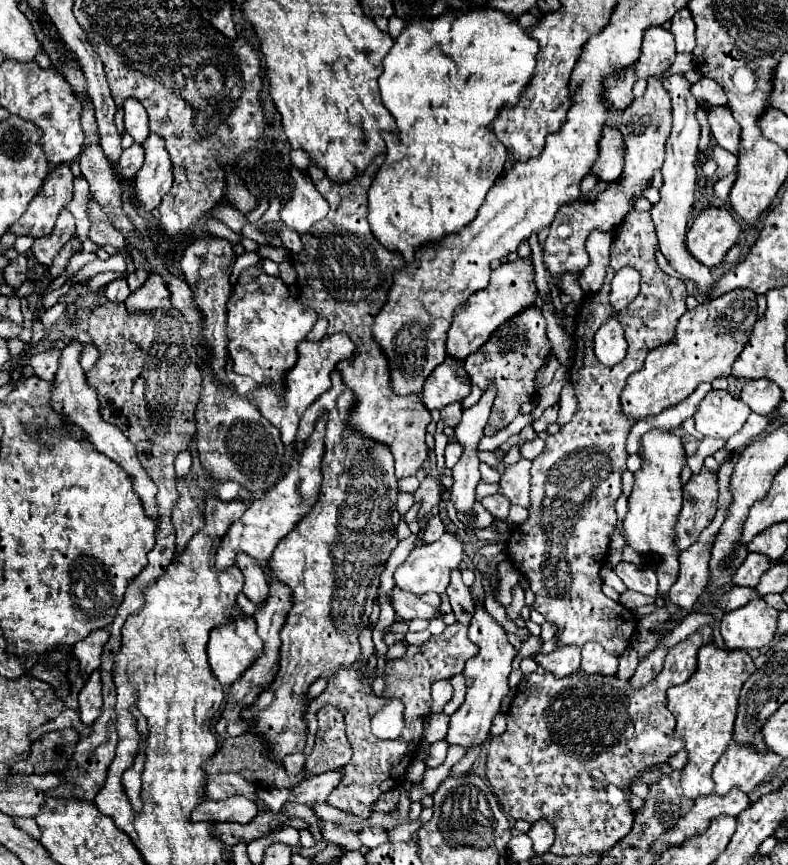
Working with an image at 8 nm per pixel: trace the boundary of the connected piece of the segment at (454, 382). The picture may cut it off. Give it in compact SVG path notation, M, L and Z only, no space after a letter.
M446 357L438 369L426 379L422 399L428 409L444 409L450 403L458 403L470 395L470 377L464 369L464 361Z

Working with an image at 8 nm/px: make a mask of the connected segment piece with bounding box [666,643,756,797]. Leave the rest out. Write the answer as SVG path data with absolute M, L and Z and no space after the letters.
M706 643L702 645L702 649L698 651L698 665L694 675L682 683L682 685L674 685L668 689L666 695L666 707L670 709L670 713L676 719L676 739L684 739L686 743L686 751L690 755L688 765L682 771L682 791L686 797L700 797L700 795L708 795L714 791L714 781L712 781L712 767L716 765L716 761L720 759L720 755L726 751L726 747L732 741L732 727L734 727L734 717L736 717L736 709L738 709L738 693L742 689L742 683L756 671L754 661L750 657L748 651L742 649L720 649L716 643Z

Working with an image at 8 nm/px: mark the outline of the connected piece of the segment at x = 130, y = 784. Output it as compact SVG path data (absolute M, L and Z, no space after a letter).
M124 773L124 789L126 789L126 795L132 803L132 809L138 811L142 807L142 801L140 801L140 773Z

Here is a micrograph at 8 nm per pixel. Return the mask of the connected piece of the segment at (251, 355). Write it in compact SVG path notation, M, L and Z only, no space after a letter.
M248 267L240 273L232 297L228 301L228 351L232 367L240 375L252 377L256 383L272 379L272 387L282 393L284 375L296 363L296 347L316 323L314 309L306 309L296 301L280 277L264 273L260 267Z

